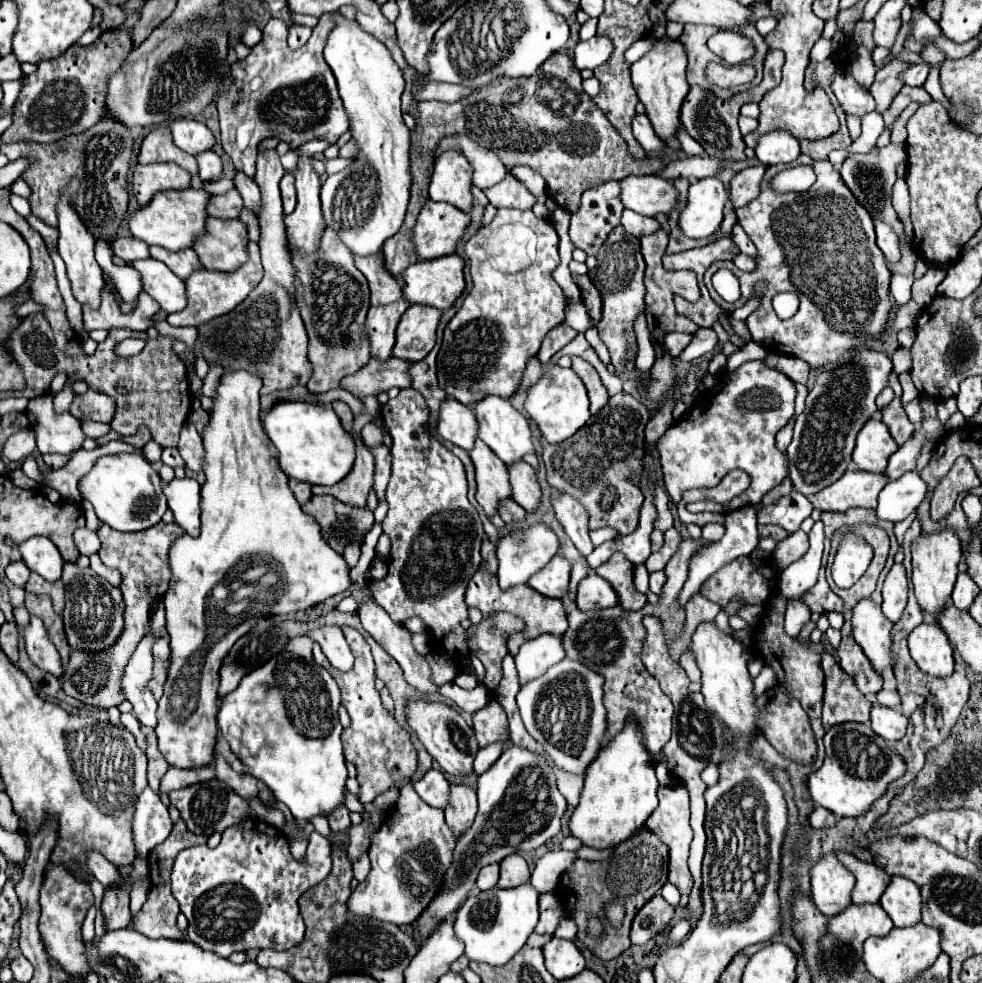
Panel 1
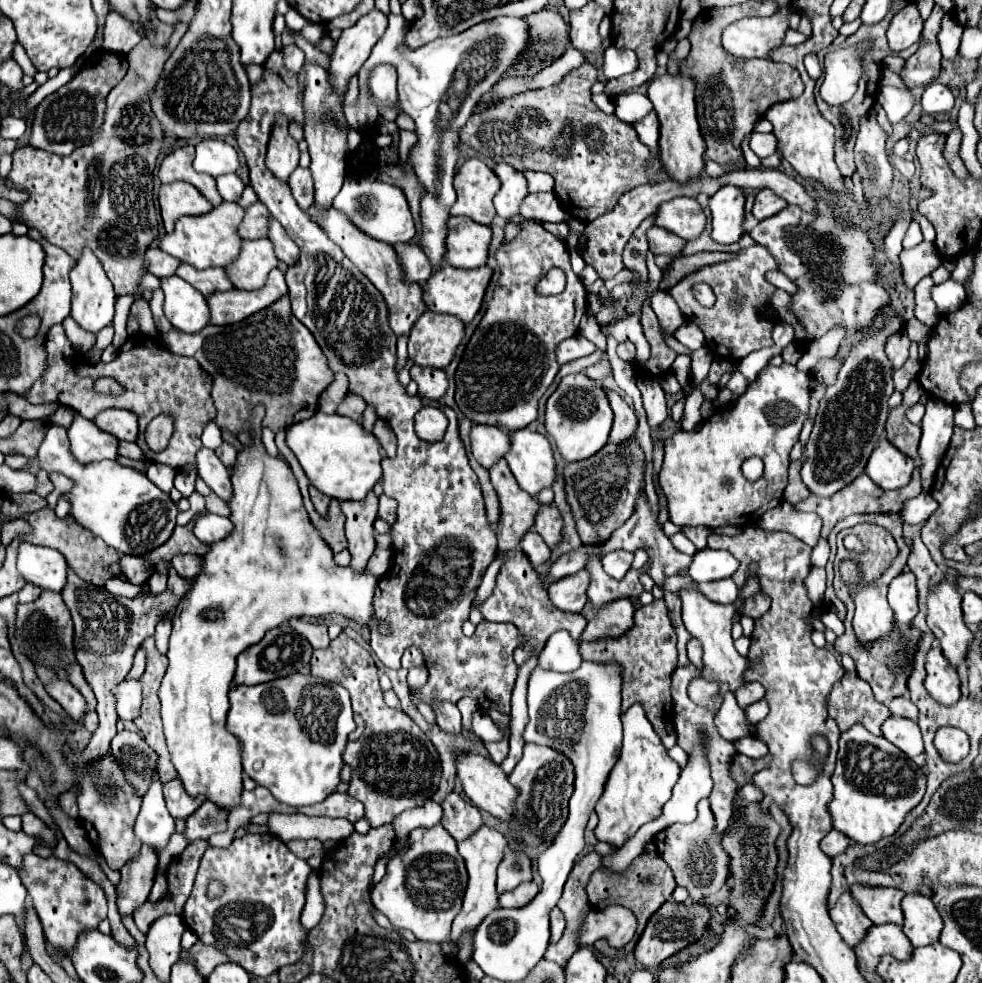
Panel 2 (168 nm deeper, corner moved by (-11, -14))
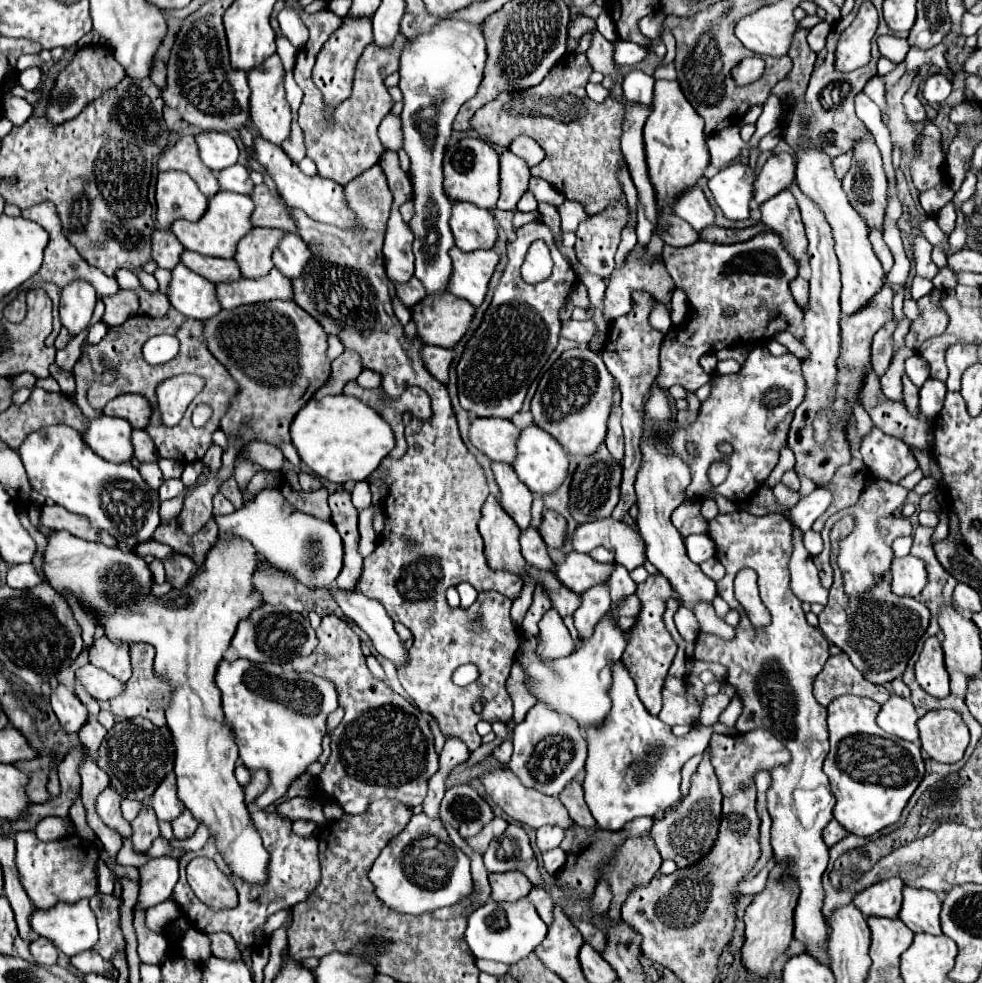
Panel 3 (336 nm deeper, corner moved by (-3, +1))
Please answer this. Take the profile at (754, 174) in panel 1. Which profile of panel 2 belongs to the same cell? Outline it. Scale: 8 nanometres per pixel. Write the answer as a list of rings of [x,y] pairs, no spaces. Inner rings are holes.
[[[765,188],[765,190],[757,192],[757,198],[755,198],[755,204],[753,204],[751,212],[757,220],[763,220],[763,218],[769,218],[769,216],[777,214],[785,206],[787,206],[787,202],[781,196],[777,196],[773,190]]]

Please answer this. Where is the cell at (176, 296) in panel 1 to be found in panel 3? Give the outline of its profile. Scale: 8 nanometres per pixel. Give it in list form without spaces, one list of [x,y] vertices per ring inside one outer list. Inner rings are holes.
[[[175,265],[171,269],[171,283],[167,289],[169,303],[183,315],[191,319],[209,319],[221,311],[215,299],[215,283],[193,273],[185,265]]]

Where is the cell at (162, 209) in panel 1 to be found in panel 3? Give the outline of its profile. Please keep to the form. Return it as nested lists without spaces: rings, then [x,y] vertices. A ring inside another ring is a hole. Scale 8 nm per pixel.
[[[219,191],[215,197],[209,199],[209,207],[199,221],[177,219],[177,221],[173,221],[173,225],[169,229],[189,251],[197,251],[197,253],[211,255],[211,257],[231,259],[239,239],[245,237],[253,229],[251,221],[249,221],[253,209],[255,209],[255,205],[253,205],[251,197],[243,197],[243,195],[231,193],[231,191]]]

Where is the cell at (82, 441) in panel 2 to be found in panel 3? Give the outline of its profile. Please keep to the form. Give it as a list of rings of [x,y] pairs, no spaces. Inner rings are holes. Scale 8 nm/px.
[[[101,415],[89,419],[87,429],[81,433],[81,437],[99,457],[113,463],[121,463],[133,457],[131,431],[133,427],[127,421],[119,417]]]

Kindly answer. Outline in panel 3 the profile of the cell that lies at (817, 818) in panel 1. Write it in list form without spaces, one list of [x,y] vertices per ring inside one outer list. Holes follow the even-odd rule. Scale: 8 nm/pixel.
[[[833,819],[827,823],[827,827],[823,829],[823,841],[827,847],[833,847],[837,841],[841,841],[847,835],[847,831]]]

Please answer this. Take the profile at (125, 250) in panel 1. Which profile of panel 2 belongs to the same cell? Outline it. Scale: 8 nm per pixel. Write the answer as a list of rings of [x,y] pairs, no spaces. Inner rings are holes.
[[[153,246],[145,254],[145,264],[147,264],[147,270],[151,274],[155,274],[157,278],[169,278],[169,276],[175,274],[175,270],[179,268],[181,260],[179,258],[173,258],[171,254],[163,252],[161,248]]]

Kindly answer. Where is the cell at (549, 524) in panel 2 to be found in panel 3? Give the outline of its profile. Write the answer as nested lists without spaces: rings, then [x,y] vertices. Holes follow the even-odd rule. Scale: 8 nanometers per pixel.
[[[551,509],[543,511],[543,521],[539,525],[539,533],[541,533],[543,541],[547,543],[547,547],[559,549],[563,545],[565,527],[567,527],[567,521],[563,515],[559,515],[557,511],[551,511]]]

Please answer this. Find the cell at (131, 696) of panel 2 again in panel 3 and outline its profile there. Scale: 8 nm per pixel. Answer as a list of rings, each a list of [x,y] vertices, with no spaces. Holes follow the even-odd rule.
[[[87,663],[77,671],[77,679],[87,687],[87,691],[97,699],[97,701],[109,701],[111,697],[119,697],[123,693],[123,681],[111,677],[107,671]]]

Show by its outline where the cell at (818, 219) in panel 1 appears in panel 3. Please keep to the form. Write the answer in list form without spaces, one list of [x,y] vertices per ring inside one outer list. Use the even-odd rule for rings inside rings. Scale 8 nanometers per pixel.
[[[785,189],[773,199],[765,201],[759,207],[759,213],[759,223],[769,227],[769,231],[783,239],[783,247],[787,247],[787,253],[795,259],[803,259],[807,253],[807,237],[795,197]]]

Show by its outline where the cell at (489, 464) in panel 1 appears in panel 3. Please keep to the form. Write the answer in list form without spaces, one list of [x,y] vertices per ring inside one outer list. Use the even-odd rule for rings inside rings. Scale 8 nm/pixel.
[[[493,461],[491,469],[501,489],[501,497],[499,497],[501,507],[513,517],[519,529],[527,529],[531,521],[531,501],[533,501],[531,491],[517,479],[511,465]]]

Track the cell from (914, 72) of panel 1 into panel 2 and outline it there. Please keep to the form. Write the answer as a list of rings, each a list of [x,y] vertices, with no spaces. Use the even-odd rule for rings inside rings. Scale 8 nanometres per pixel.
[[[931,82],[929,86],[925,86],[925,92],[921,96],[921,106],[927,114],[951,112],[953,104],[955,104],[955,96],[951,94],[949,86],[939,82]]]

